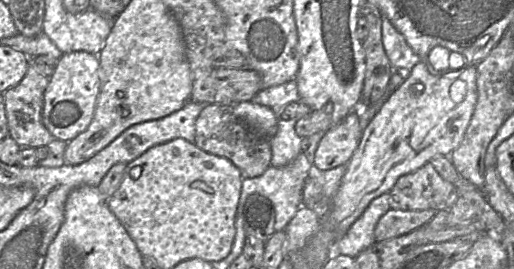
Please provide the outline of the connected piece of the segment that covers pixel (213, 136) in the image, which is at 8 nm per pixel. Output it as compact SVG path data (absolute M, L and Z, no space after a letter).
M207 105L199 114L195 126L194 144L207 153L229 159L240 170L243 179L258 177L270 166L270 139L250 130L235 115L233 105Z

